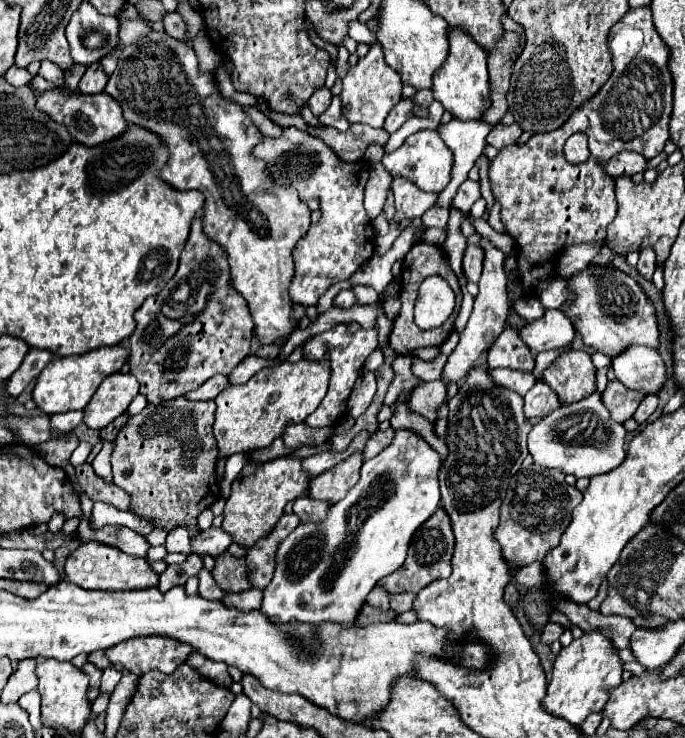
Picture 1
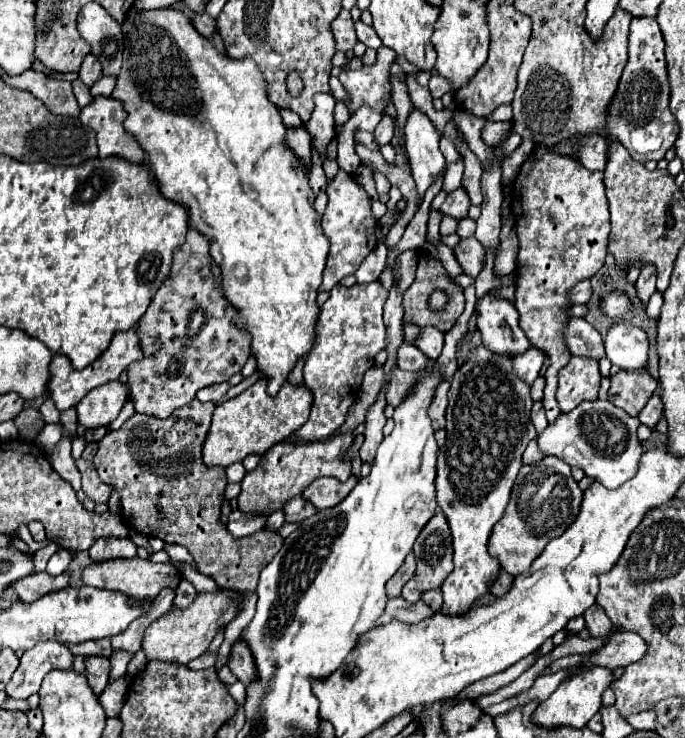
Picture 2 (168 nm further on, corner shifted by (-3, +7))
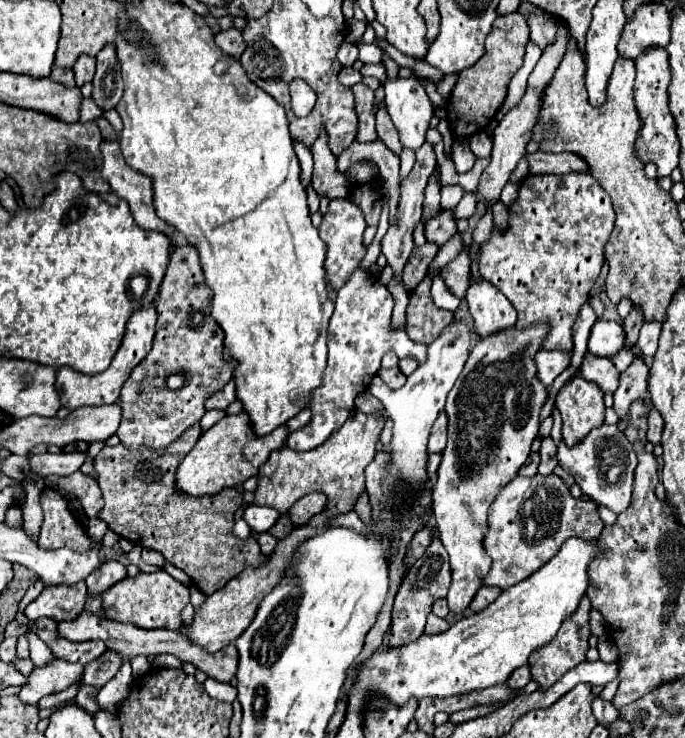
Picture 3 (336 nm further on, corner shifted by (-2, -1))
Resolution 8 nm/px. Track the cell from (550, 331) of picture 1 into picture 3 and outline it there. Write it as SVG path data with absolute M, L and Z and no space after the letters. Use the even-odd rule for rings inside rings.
M586 352L580 366L579 375L596 383L604 393L614 393L618 387L620 373L607 357L599 357Z

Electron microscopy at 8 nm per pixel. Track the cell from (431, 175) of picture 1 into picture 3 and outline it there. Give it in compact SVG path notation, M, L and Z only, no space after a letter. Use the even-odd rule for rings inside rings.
M386 79L386 109L400 133L400 141L406 149L418 151L426 143L426 131L432 119L432 103L418 83L412 79Z

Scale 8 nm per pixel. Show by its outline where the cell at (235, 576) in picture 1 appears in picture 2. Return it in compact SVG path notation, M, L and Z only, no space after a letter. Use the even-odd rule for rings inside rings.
M195 399L163 421L135 413L119 431L107 433L97 443L99 449L93 457L93 465L101 481L119 493L125 523L147 537L183 545L191 553L197 571L211 577L219 587L255 591L259 573L283 547L283 537L267 529L249 537L231 537L225 525L219 523L227 487L225 469L209 469L201 461L213 409L215 403Z

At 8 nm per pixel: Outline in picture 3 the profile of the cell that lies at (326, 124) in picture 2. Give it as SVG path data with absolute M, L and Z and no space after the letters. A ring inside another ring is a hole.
M322 129L318 139L314 141L312 155L314 155L314 173L312 173L314 189L320 195L328 195L330 199L348 197L350 181L346 179L346 175L340 175L336 169L336 157L328 147L326 129Z

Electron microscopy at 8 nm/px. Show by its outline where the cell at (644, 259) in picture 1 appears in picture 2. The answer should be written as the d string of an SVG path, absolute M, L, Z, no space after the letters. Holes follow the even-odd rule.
M645 265L641 269L641 275L635 283L635 289L637 289L637 297L643 305L647 305L649 297L655 293L655 277L657 277L657 271L653 265Z

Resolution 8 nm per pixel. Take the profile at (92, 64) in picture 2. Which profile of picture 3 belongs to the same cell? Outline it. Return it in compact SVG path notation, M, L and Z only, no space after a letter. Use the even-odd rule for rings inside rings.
M80 57L76 63L74 63L74 77L76 77L76 85L82 87L84 83L92 81L94 77L94 69L96 69L96 59L94 57Z

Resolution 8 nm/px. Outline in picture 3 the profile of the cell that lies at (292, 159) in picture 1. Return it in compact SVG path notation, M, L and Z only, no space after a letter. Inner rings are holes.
M332 199L330 201L328 213L324 215L322 225L320 225L320 237L328 245L328 255L326 255L324 267L326 267L326 279L334 291L338 291L356 269L360 269L360 263L366 255L366 245L362 243L364 229L366 229L366 219L364 219L362 209L356 203L352 203L350 199Z

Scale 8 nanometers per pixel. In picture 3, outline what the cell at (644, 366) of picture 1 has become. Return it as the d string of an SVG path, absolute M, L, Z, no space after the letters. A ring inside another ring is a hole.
M596 321L596 325L592 327L590 333L590 341L588 341L588 351L600 357L610 357L614 359L626 343L626 335L620 323L616 321Z

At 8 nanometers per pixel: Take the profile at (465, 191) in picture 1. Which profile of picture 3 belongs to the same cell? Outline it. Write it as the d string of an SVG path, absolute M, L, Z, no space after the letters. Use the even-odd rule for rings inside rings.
M444 209L438 217L432 217L426 223L426 239L436 245L444 245L456 233L456 217L452 209Z

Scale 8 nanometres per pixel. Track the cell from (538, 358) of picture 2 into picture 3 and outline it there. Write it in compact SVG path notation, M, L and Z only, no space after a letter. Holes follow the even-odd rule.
M540 351L534 357L536 363L536 375L542 381L542 385L550 387L552 381L570 365L570 357L566 357L566 353L558 353L558 351Z

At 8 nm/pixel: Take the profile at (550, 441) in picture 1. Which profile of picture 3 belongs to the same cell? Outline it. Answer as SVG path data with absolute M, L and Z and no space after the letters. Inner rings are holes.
M604 423L600 427L594 427L574 447L568 447L566 441L562 439L558 445L558 461L562 469L574 477L580 489L586 495L590 495L596 503L606 505L616 515L630 505L632 481L634 481L634 469L638 465L638 457L630 441L626 441L626 435L618 429L618 425Z

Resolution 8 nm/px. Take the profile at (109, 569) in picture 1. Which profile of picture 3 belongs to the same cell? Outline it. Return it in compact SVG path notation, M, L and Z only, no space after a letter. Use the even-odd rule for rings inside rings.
M166 571L138 573L136 577L124 577L102 593L102 607L108 619L120 623L132 623L142 629L180 629L180 611L190 601L190 591L184 583L170 577Z

